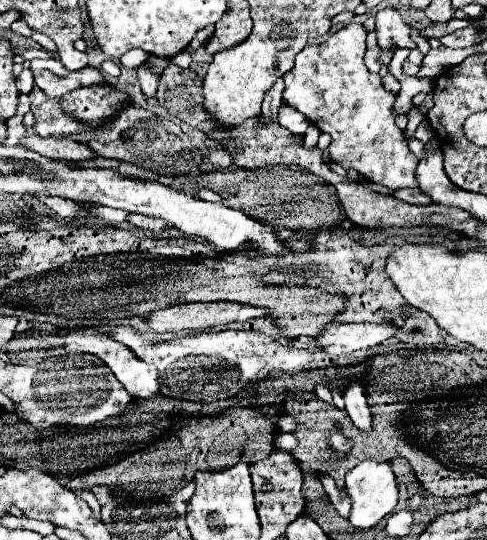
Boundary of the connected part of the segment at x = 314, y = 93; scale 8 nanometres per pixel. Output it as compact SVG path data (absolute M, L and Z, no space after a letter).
M350 23L330 35L320 45L306 45L296 55L296 65L290 73L286 73L286 91L284 101L292 105L296 111L306 115L320 131L332 137L328 147L330 159L340 163L344 169L356 169L368 181L382 183L390 189L404 189L404 187L418 187L416 181L416 167L418 157L408 149L408 141L404 133L394 123L394 95L382 87L382 79L376 73L370 73L364 65L366 53L366 29L360 23Z

